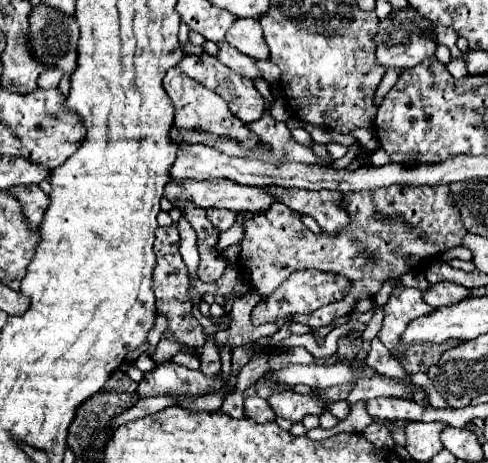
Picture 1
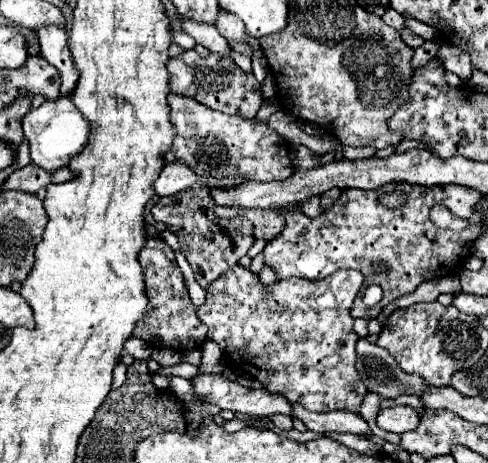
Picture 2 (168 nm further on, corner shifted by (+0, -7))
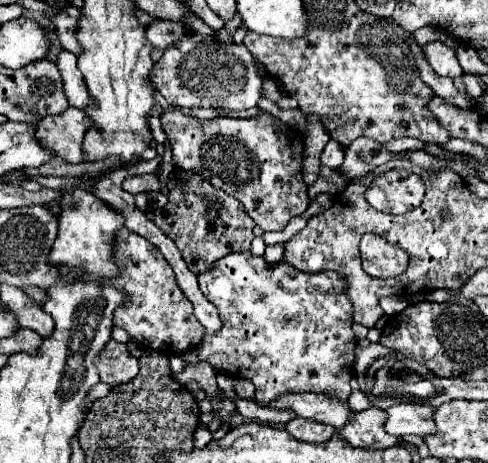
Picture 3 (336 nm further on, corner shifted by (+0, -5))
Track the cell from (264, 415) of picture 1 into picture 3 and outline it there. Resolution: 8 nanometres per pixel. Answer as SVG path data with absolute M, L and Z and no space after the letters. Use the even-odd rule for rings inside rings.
M292 418L288 424L284 424L284 430L304 442L326 442L334 434L332 426L324 426L322 422L304 418Z

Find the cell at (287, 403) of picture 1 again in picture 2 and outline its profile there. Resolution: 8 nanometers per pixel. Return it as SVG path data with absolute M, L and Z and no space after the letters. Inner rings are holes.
M294 404L294 418L300 418L308 426L308 430L312 430L312 432L338 432L338 434L350 432L350 434L356 434L360 438L372 436L366 420L354 412L320 412L318 414L318 412L308 412L306 408L296 408L296 404Z

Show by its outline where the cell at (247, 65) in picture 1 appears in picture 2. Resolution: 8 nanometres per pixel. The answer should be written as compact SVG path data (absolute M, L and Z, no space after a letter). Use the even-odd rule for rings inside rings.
M178 16L182 30L186 34L190 34L198 44L206 46L210 52L218 52L218 54L228 54L230 46L226 42L224 36L220 36L218 28L214 24L204 24L204 22L196 22L196 20L188 20L184 16Z

